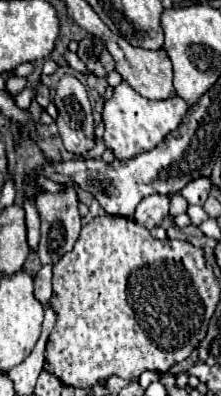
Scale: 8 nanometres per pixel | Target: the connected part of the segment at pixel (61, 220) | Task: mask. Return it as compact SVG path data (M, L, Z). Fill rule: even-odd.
M72 186L58 194L44 192L36 198L36 208L42 220L42 238L38 246L40 262L42 266L56 264L80 238L76 192Z

